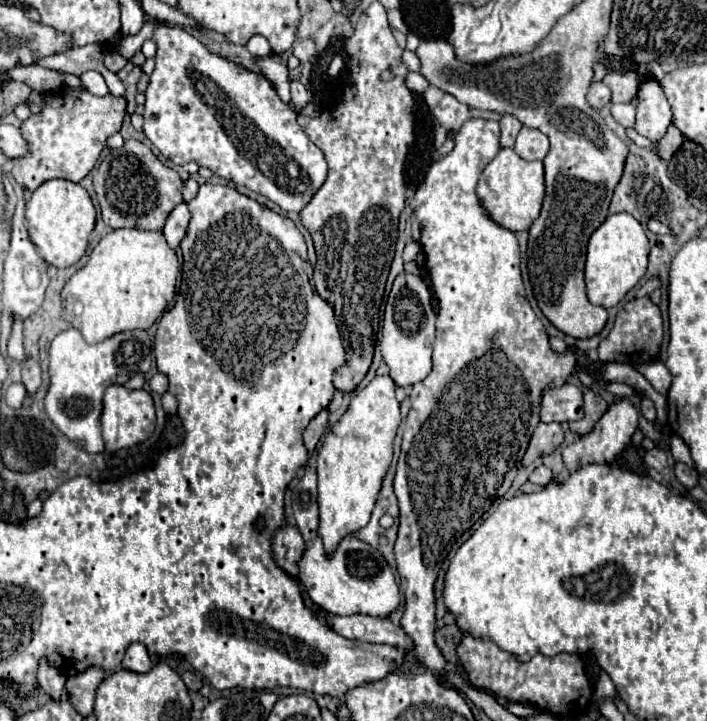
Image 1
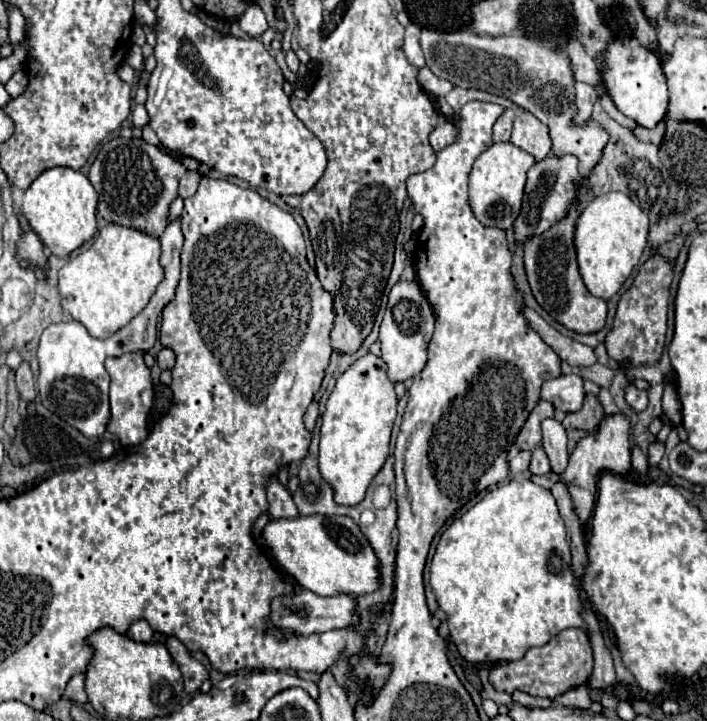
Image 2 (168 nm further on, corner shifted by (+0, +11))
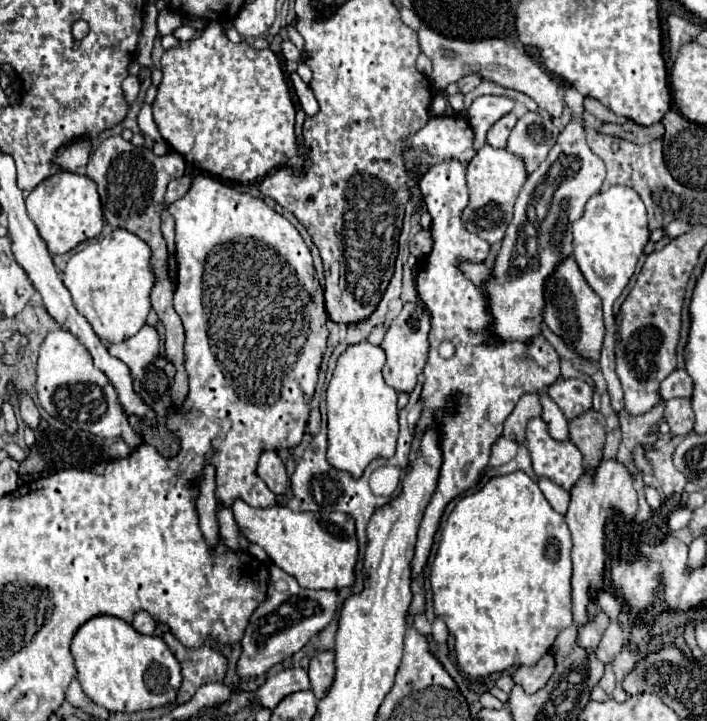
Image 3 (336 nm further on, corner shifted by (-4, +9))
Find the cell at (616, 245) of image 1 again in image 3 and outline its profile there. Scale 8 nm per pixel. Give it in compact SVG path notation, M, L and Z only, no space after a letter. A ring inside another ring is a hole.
M612 186L606 192L594 194L584 208L584 214L574 222L572 226L574 234L574 258L584 274L586 282L590 288L600 296L604 304L604 320L606 320L606 340L602 346L602 356L600 356L600 370L606 378L608 384L608 394L610 394L610 404L614 414L620 414L624 410L622 402L622 386L620 380L614 372L614 314L612 314L612 304L628 284L630 276L636 270L636 262L648 242L648 216L646 216L646 206L640 200L640 196L628 188L628 186Z

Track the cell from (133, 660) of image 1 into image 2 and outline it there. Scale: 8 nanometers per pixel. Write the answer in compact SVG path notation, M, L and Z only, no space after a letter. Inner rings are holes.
M138 620L136 624L130 626L128 634L126 634L130 640L134 642L142 642L142 644L150 644L152 642L152 628L146 620Z

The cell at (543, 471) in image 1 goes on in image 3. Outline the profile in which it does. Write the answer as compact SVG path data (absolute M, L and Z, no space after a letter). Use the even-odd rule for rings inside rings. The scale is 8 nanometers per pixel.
M542 418L528 422L526 448L530 450L534 472L562 486L566 492L570 492L584 474L580 450L570 440L556 442L548 434L548 424Z

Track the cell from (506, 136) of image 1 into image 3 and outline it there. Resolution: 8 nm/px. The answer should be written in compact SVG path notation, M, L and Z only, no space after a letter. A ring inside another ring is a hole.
M514 114L502 116L502 118L488 130L486 144L490 144L492 148L504 148L504 146L506 146L506 140L508 140L508 134L510 134L510 130L514 128L514 124L516 124L516 116L514 116Z

